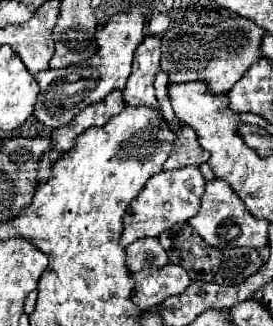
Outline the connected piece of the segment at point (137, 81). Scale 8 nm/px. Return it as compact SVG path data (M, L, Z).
M148 36L134 56L132 76L128 78L128 84L124 88L124 104L128 106L148 106L158 110L162 118L160 104L154 96L154 78L160 68L160 38Z

